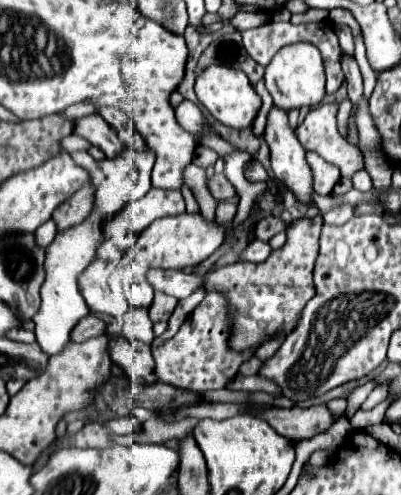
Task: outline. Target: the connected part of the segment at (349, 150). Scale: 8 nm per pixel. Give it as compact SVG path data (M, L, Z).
M334 102L314 108L308 112L302 126L296 128L296 136L304 150L318 152L324 160L336 164L342 170L342 176L352 178L352 174L364 166L364 160L358 146L348 144L348 140L340 136L336 110L338 104Z

